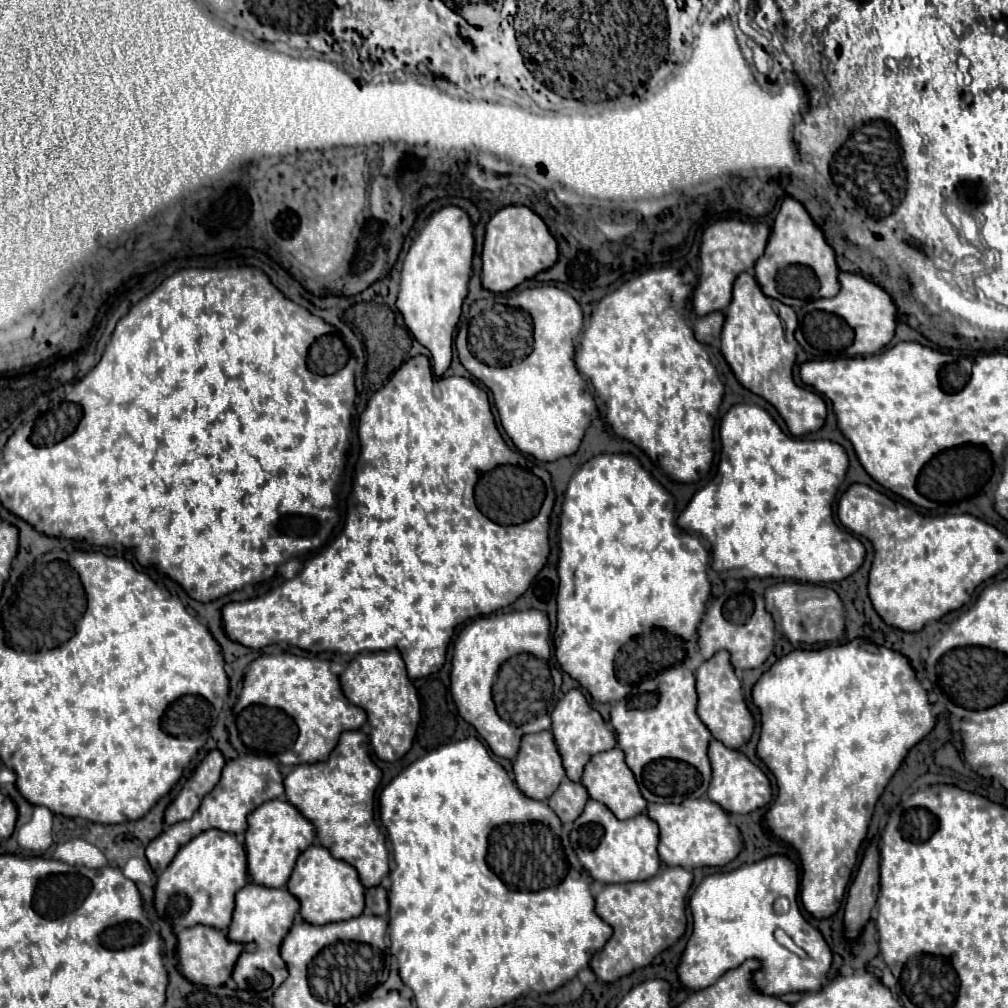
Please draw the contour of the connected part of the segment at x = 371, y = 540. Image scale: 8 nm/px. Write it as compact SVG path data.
M416 355L416 357L408 359L392 375L392 379L370 397L366 411L360 415L358 437L360 437L362 449L360 449L360 459L356 463L356 477L354 477L352 493L346 499L346 509L344 509L344 505L334 505L334 511L338 511L338 527L334 527L334 531L330 533L330 539L326 539L326 543L318 549L316 555L312 555L310 559L304 561L303 569L298 577L286 581L284 585L278 585L276 589L268 591L262 597L248 599L242 603L228 603L222 609L224 629L232 641L238 641L250 649L262 649L274 641L286 641L286 643L300 647L304 651L310 651L310 653L336 651L336 653L350 653L350 655L362 653L362 651L386 651L386 649L396 647L406 661L410 679L428 677L442 669L442 665L446 661L446 647L452 639L456 625L464 623L466 619L478 617L478 615L488 615L488 613L494 613L496 609L508 607L512 601L516 601L528 589L532 579L544 567L544 563L550 555L548 527L550 527L550 513L552 513L555 495L546 495L546 490L551 491L552 489L548 483L548 475L538 471L540 467L534 467L531 469L532 471L518 467L524 461L524 455L510 451L510 447L500 437L500 433L496 429L494 415L490 411L490 401L488 401L486 391L480 389L474 381L464 379L464 377L436 377L430 369L426 355Z

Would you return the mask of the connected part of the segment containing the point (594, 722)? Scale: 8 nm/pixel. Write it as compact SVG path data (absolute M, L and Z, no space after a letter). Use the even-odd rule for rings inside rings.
M580 689L568 691L552 711L552 733L558 745L558 751L564 759L564 769L568 779L580 781L582 769L588 763L588 759L600 751L608 751L616 745L616 733L614 729L602 719L602 715L590 707L586 695Z

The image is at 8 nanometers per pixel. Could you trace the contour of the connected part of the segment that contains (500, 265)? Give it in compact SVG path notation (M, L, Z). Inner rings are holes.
M508 205L500 209L486 227L484 251L482 251L482 285L488 291L504 293L534 277L536 273L550 269L558 259L558 243L550 235L546 223L528 207Z

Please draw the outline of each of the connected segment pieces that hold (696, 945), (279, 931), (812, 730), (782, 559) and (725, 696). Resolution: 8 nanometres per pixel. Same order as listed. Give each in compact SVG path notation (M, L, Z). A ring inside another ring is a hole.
M770 855L728 873L708 875L690 897L694 933L684 949L678 969L682 985L688 989L708 987L726 971L736 969L746 959L754 957L762 961L762 969L754 973L754 983L762 993L780 997L792 991L820 991L832 965L832 949L824 935L800 913L796 899L798 867L786 855ZM780 895L790 899L790 911L786 915L776 915L772 911L772 903ZM778 927L784 929L792 941L808 953L808 959L798 957L774 939L774 931Z
M248 883L238 891L236 909L234 909L232 925L228 929L228 937L244 945L244 951L238 957L238 963L232 973L240 989L258 991L258 993L266 989L274 991L288 977L286 963L280 957L280 945L292 927L292 921L298 909L300 909L300 903L288 889L272 889L272 887Z
M852 639L848 643L842 645L826 645L822 649L810 649L810 651L790 651L788 655L780 657L754 685L752 689L752 699L754 703L760 707L762 713L762 733L760 733L760 743L758 743L758 757L772 769L772 773L778 779L780 791L778 791L778 799L774 801L774 805L770 807L768 815L766 815L766 825L770 827L770 833L774 839L784 839L790 845L794 845L794 849L800 855L802 861L802 903L806 907L808 913L812 913L814 917L830 917L832 913L838 911L848 881L852 877L854 865L856 865L856 857L858 857L858 849L866 837L866 829L868 829L868 821L874 813L874 805L878 801L878 797L882 795L884 787L888 785L890 777L896 773L896 769L900 767L900 763L904 761L906 753L918 743L922 741L936 725L936 715L932 715L932 703L928 701L928 691L920 685L916 671L910 665L910 659L898 651L886 649L886 647L878 647L866 639Z
M746 403L734 405L724 415L720 439L720 481L700 489L678 517L682 529L696 531L710 541L714 571L738 579L782 577L804 583L832 583L846 579L862 565L864 545L852 533L840 529L832 515L832 501L848 469L848 455L842 445L828 439L788 437L766 409Z
M718 651L714 657L706 659L696 671L696 691L698 691L698 715L710 733L726 743L726 747L740 749L748 743L754 733L754 717L744 701L742 683L730 665L730 653Z

